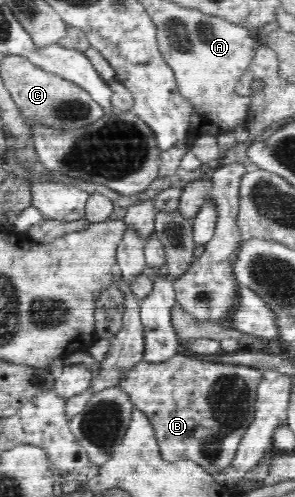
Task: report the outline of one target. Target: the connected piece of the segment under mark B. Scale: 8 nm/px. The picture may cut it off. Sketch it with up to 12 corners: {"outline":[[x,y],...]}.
{"outline":[[200,361],[144,403],[161,457],[214,477],[254,422],[256,367]]}

